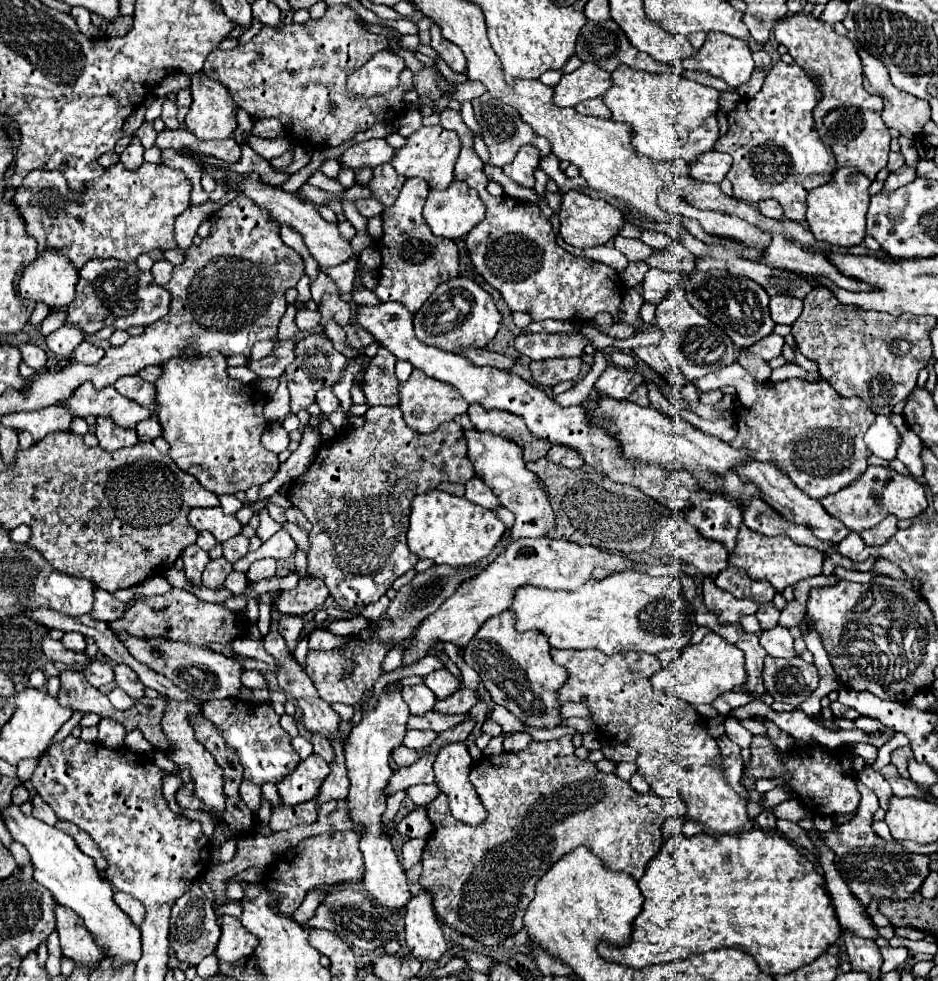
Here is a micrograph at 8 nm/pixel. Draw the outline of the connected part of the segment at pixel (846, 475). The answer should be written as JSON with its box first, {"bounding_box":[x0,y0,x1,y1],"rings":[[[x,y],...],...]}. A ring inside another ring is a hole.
{"bounding_box":[712,362,876,500],"rings":[[[738,362],[730,364],[728,368],[722,368],[720,372],[714,372],[712,376],[714,376],[714,386],[734,386],[736,388],[736,410],[738,412],[734,412],[734,414],[736,414],[738,434],[730,442],[730,446],[736,450],[742,450],[742,448],[750,450],[754,460],[780,464],[780,468],[784,468],[784,472],[788,472],[792,482],[798,488],[804,488],[812,498],[820,500],[826,494],[838,492],[848,482],[854,482],[858,476],[862,476],[862,472],[866,470],[866,466],[868,466],[866,460],[868,460],[870,452],[866,450],[866,444],[862,438],[876,416],[864,404],[864,400],[860,400],[856,396],[844,398],[844,396],[836,394],[834,388],[830,386],[830,382],[824,378],[820,378],[816,382],[806,382],[806,378],[788,378],[788,380],[776,382],[770,388],[762,388],[762,382],[752,378]],[[796,450],[802,450],[800,452],[800,458],[804,460],[802,466],[794,460]]]}

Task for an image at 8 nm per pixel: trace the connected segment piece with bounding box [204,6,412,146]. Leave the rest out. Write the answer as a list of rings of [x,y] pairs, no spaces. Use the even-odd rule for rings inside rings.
[[[330,6],[320,20],[264,26],[250,42],[234,50],[214,50],[204,64],[204,72],[222,82],[234,102],[248,114],[278,118],[298,142],[338,146],[376,122],[392,120],[394,114],[404,112],[402,96],[412,88],[412,72],[405,68],[400,73],[398,88],[388,94],[360,98],[348,92],[348,76],[358,66],[364,66],[372,52],[388,48],[384,36],[366,32],[356,18],[358,14],[350,6]],[[330,102],[336,104],[334,112],[330,112]]]

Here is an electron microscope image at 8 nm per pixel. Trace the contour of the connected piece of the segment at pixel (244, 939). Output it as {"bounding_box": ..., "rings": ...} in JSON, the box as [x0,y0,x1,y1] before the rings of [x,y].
{"bounding_box":[216,916,258,962],"rings":[[[222,916],[222,936],[220,936],[220,944],[216,946],[218,960],[238,962],[240,958],[252,956],[256,946],[258,946],[258,938],[250,934],[238,918]]]}

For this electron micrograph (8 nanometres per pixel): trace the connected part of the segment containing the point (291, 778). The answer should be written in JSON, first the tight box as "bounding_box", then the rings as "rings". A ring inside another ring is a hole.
{"bounding_box":[278,754,330,806],"rings":[[[316,754],[302,760],[292,774],[288,774],[284,780],[278,782],[278,794],[282,804],[294,806],[316,798],[328,772],[330,772],[328,762],[324,762],[324,758]]]}

